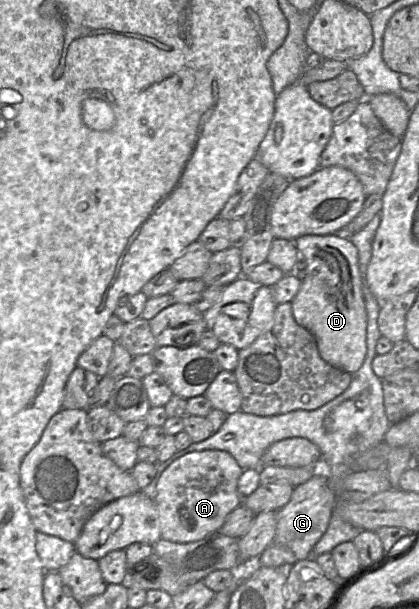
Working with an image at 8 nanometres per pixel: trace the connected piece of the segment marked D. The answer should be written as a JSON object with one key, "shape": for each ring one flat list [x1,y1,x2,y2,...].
{"shape":[[337,234,304,235,294,242,307,263,306,277,291,301,294,319,314,336,324,361,353,374,363,365,367,352,367,312,358,250,348,237]]}

